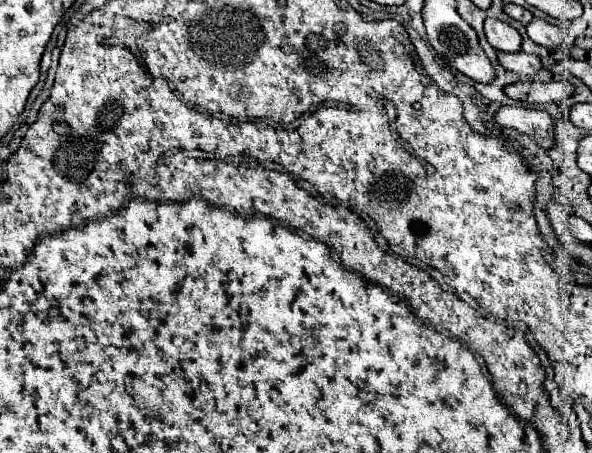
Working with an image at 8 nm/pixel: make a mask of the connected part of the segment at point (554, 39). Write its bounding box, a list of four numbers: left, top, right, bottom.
[526,19,564,47]

